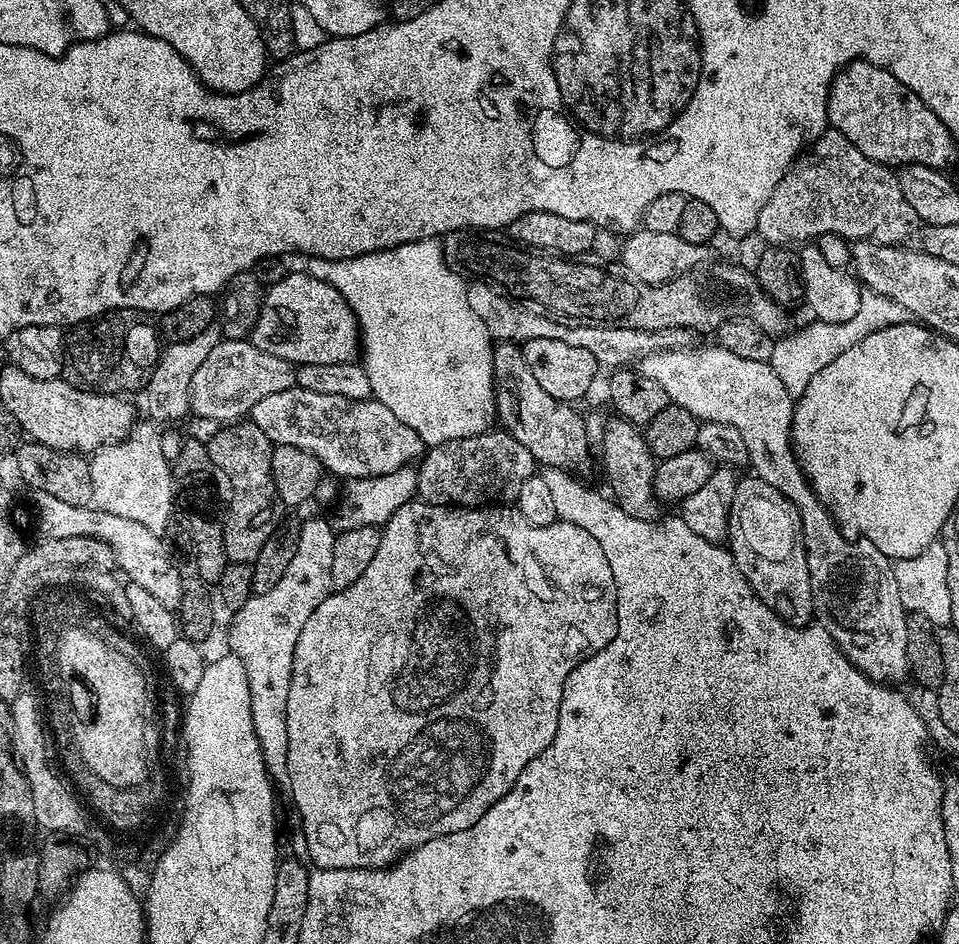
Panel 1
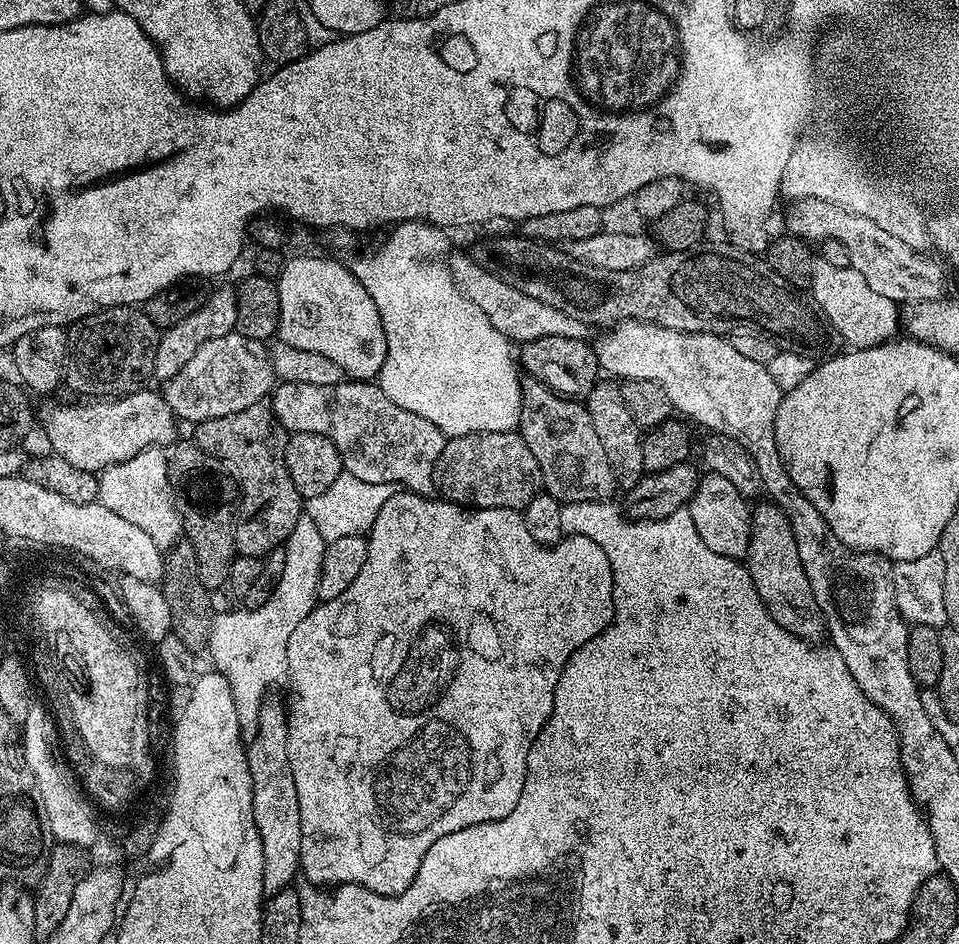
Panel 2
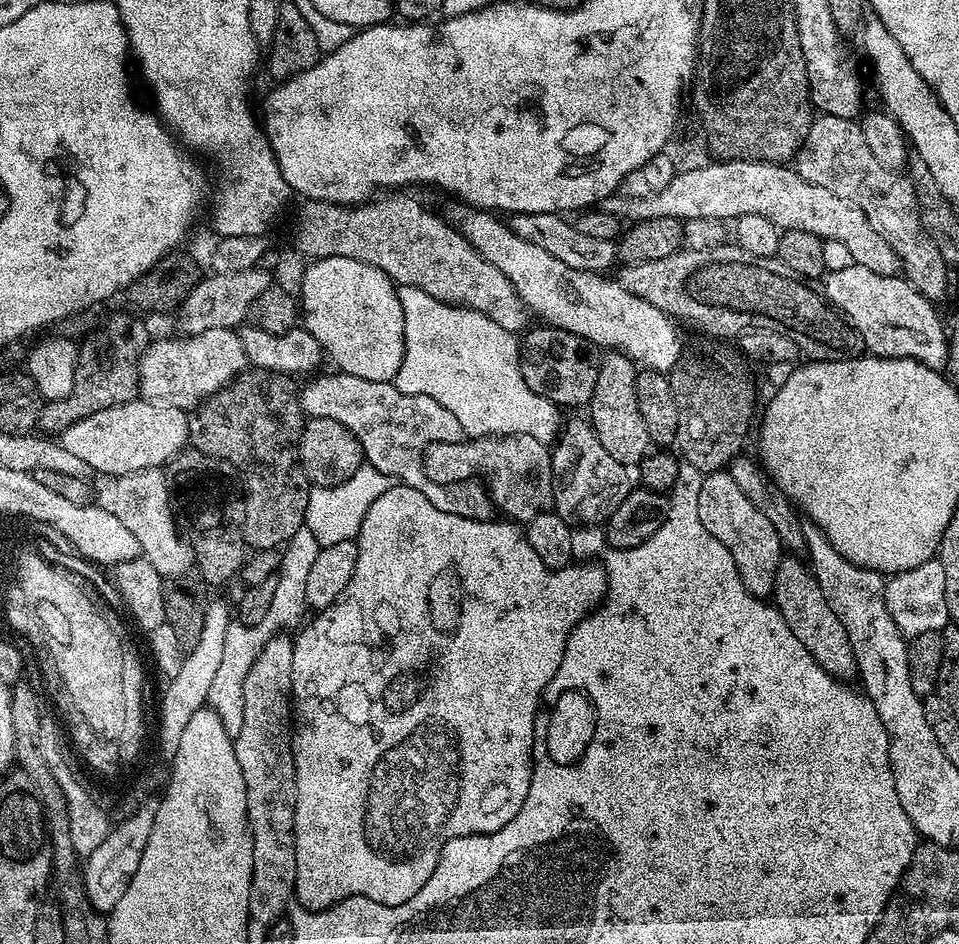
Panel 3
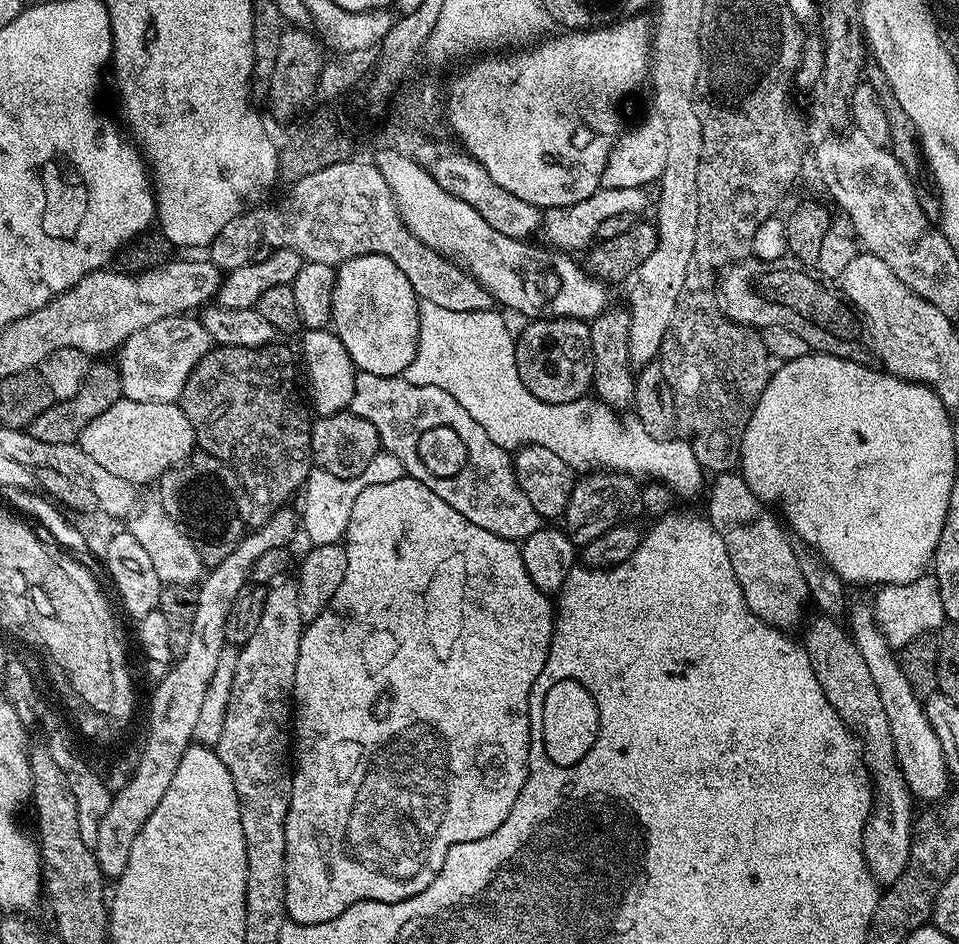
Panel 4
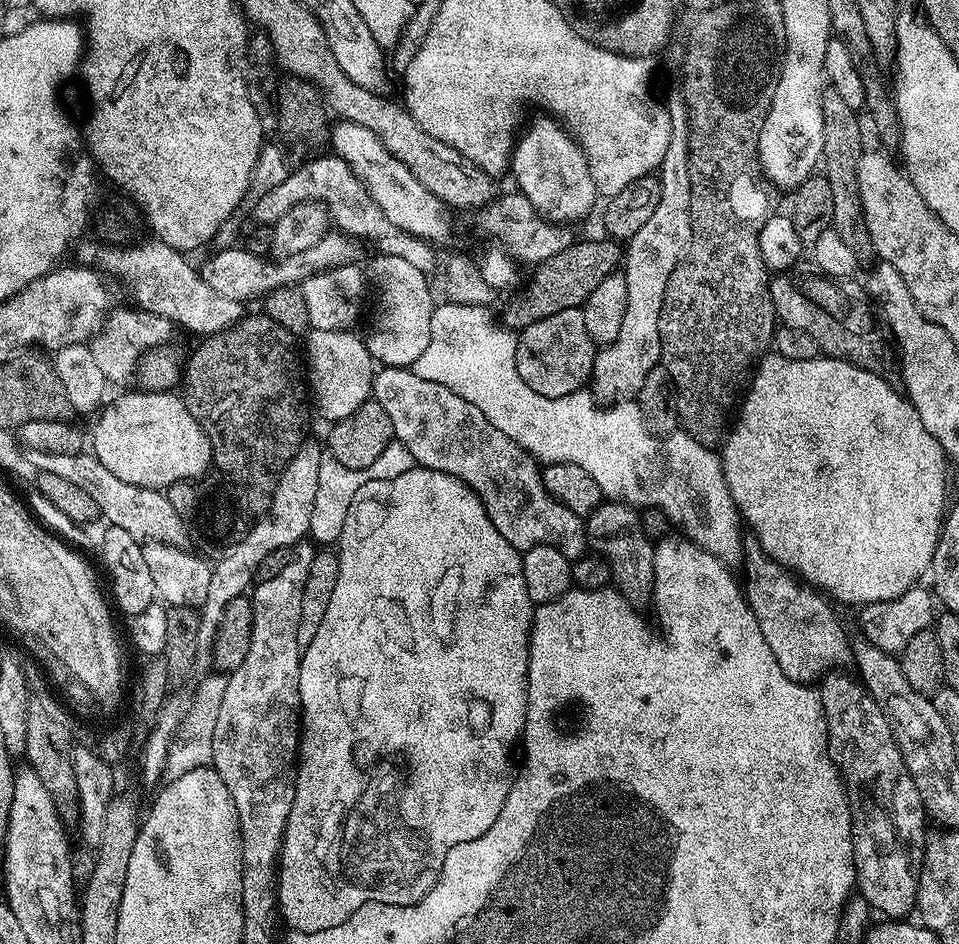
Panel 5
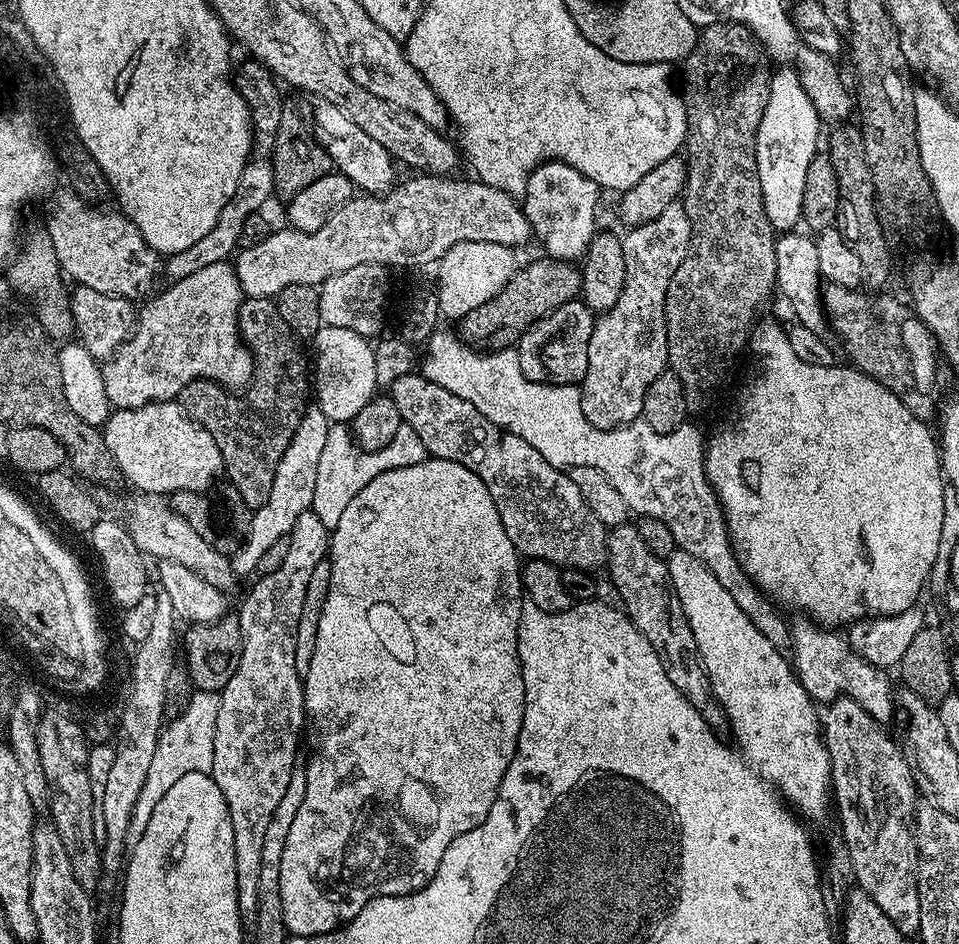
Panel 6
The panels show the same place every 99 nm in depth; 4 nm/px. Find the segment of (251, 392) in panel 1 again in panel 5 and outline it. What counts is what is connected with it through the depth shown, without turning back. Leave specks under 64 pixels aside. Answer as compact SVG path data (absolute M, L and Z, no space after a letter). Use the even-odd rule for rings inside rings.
M133 307L120 308L107 313L101 323L100 331L92 337L90 347L98 367L108 379L109 385L124 384L128 379L135 377L138 365L150 350L159 349L172 336L174 325L164 316L153 312L135 310Z

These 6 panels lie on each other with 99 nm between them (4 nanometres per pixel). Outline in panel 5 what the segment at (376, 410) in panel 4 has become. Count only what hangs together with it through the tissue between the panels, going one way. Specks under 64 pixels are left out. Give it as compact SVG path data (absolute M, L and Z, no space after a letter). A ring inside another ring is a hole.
M384 366L372 377L371 399L376 400L382 410L386 410L390 426L394 426L394 437L403 446L405 453L409 457L412 455L419 467L459 478L484 504L490 522L494 522L494 530L498 530L498 534L502 534L502 538L506 538L506 542L510 542L510 546L514 546L521 554L534 546L554 546L562 550L568 560L574 561L589 551L585 517L555 500L546 490L542 468L536 457L518 446L518 442L506 438L502 430L495 428L484 417L482 410L458 398L454 390L438 382L426 382L426 378L418 378L412 368Z

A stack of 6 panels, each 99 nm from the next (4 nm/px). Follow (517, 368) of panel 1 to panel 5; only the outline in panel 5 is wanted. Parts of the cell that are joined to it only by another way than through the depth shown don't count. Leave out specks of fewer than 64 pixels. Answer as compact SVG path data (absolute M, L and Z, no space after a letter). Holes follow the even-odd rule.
M601 502L592 512L587 513L586 527L588 529L588 547L593 553L603 554L604 558L612 565L612 579L615 587L624 593L630 603L643 606L648 599L654 596L654 562L656 561L656 549L653 541L644 533L644 527L640 524L640 512L632 505L623 502Z

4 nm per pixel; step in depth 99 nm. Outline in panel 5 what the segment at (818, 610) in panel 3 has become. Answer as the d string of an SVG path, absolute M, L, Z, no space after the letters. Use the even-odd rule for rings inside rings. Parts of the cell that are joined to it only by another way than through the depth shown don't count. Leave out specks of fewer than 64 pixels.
M833 670L819 681L818 691L822 710L826 714L826 726L828 727L828 751L832 753L832 759L836 761L841 773L846 777L850 785L851 795L854 797L854 811L852 814L852 845L854 846L854 862L856 863L856 883L859 895L864 896L875 911L881 912L884 918L904 918L908 911L916 908L916 891L920 889L920 870L924 866L924 850L926 847L926 835L924 836L924 820L926 821L926 809L922 798L918 794L918 786L914 786L914 778L906 770L906 762L896 745L896 739L892 733L890 722L884 711L880 709L880 703L875 696L869 696L868 689L855 675L847 676L844 670Z

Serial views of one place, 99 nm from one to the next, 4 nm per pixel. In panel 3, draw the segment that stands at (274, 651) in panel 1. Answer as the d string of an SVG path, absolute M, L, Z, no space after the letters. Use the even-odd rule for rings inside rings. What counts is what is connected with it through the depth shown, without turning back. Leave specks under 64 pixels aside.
M307 526L299 528L293 536L283 545L280 552L280 570L276 573L278 586L274 589L274 602L270 602L270 610L266 610L266 618L257 624L242 624L233 622L226 630L226 642L222 649L222 662L210 685L207 707L213 708L222 718L222 726L226 726L228 735L236 737L238 730L242 730L242 686L246 686L246 674L250 674L250 666L254 666L254 658L266 646L268 639L277 635L281 630L288 630L291 624L301 623L300 615L306 612L306 578L314 558L318 558L320 544L310 534Z

